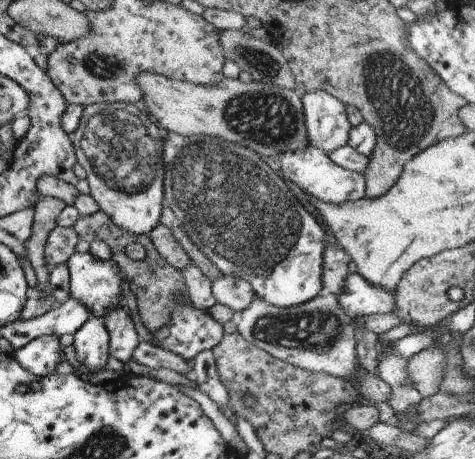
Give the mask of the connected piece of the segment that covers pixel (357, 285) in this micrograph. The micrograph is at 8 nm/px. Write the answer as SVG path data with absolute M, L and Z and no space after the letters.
M348 273L344 289L335 299L339 307L353 319L371 313L391 313L396 309L393 292L373 285L359 274L353 273Z

